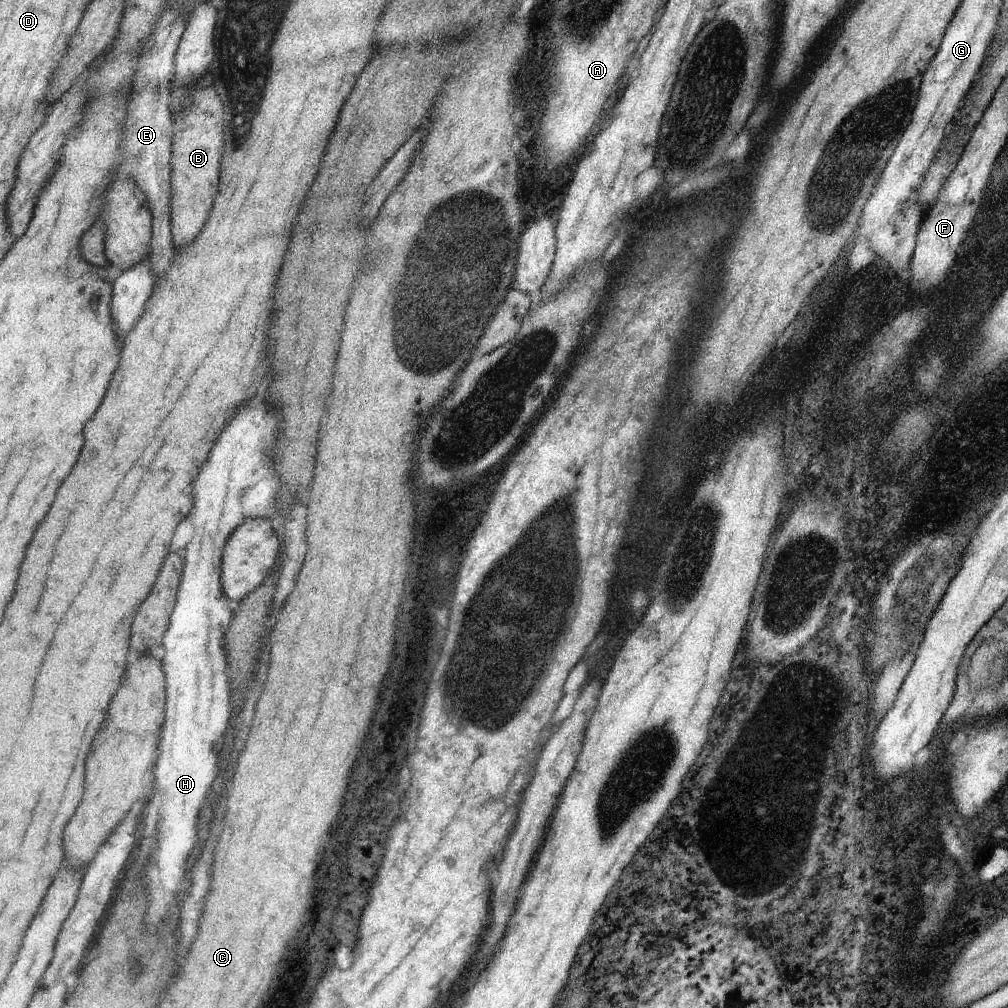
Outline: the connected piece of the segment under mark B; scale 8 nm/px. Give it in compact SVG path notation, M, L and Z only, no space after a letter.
M216 88L202 89L193 104L174 117L173 158L171 158L171 232L176 250L191 246L209 218L219 192L219 174L223 168L224 101Z

